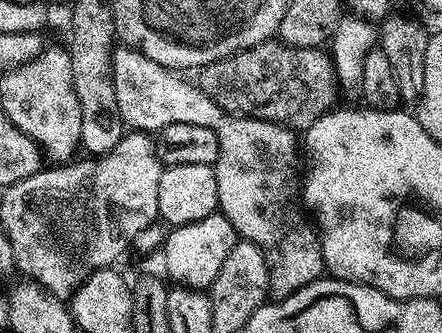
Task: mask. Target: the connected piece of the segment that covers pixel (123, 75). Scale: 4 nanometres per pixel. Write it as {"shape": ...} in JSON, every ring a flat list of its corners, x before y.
{"shape":[[115,45,110,72,116,90,116,105,120,108,123,123,131,131,154,132,168,124,200,124,216,132,220,152,213,167,218,189,218,210,232,224,239,239,254,242,264,252,270,269,270,294,275,299,292,296,292,292,323,277,322,245,315,227,308,221,300,205,300,170,298,174,294,167,298,162,298,154,300,158,300,146,294,143,295,131,259,118,235,118,221,110,193,81,185,82,181,73,156,64,156,60,148,60,144,52,133,50,131,46]]}

